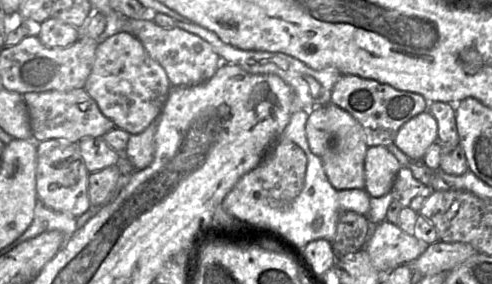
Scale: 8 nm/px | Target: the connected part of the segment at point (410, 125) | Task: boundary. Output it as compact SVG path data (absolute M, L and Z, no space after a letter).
M427 110L408 120L397 132L393 143L409 159L421 159L437 140L437 121Z

